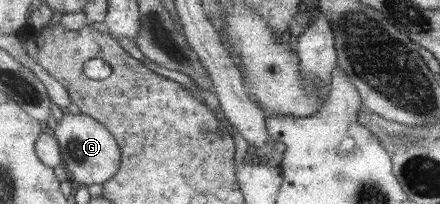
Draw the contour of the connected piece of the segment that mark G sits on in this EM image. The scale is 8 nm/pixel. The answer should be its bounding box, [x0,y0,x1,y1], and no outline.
[54,114,121,188]

